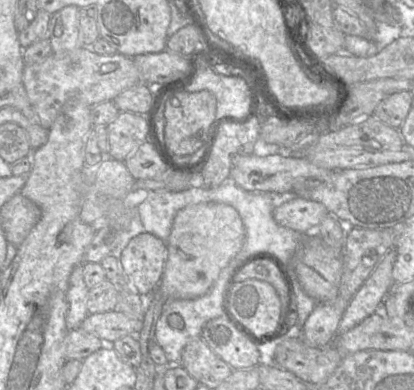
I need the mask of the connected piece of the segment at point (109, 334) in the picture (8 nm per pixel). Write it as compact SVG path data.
M113 310L89 314L79 328L99 337L106 345L111 345L128 335L137 336L143 328L143 321Z

